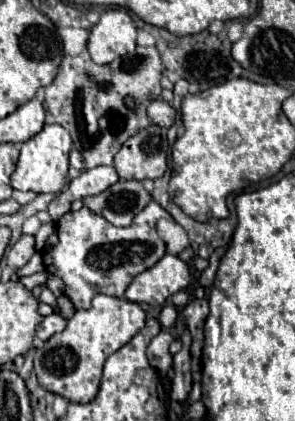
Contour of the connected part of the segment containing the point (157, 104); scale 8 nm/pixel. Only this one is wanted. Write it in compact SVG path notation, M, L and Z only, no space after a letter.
M158 98L158 100L150 102L150 106L148 106L148 116L152 118L154 124L168 128L168 126L174 124L176 112L174 112L174 108L172 108L168 102L164 102L164 100Z

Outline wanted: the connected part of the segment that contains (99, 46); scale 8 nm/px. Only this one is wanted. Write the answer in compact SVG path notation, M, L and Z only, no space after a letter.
M106 10L100 16L100 22L92 26L88 38L88 52L96 64L110 64L116 58L122 58L136 50L136 26L126 10Z

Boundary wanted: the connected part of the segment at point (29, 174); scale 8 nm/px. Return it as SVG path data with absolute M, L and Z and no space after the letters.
M44 124L44 128L32 136L20 148L20 158L16 162L16 170L12 174L12 188L22 192L60 192L68 182L69 154L72 138L66 128L60 124Z

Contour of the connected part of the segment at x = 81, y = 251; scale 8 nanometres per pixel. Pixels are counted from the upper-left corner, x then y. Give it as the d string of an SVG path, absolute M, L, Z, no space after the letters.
M154 200L124 228L106 222L106 218L86 206L78 212L68 212L58 220L58 244L42 254L44 266L50 274L64 280L64 294L76 310L88 310L96 294L124 298L132 278L154 266L166 254L164 240L156 232L160 218L170 218L170 214Z

